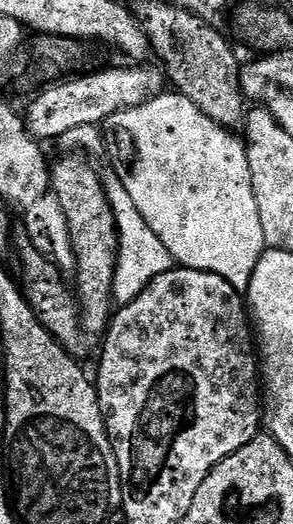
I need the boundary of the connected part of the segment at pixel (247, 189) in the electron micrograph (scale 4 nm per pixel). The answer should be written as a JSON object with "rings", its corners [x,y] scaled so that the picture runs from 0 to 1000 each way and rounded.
{"rings":[[[556,177],[491,200],[396,216],[362,229],[355,250],[365,282],[389,284],[399,273],[444,271],[457,305],[413,328],[416,351],[437,361],[437,376],[451,376],[451,391],[478,399],[478,414],[491,414],[505,437],[546,452],[597,504],[737,521],[809,555],[850,557],[860,521],[911,468],[901,435],[887,431],[887,399],[874,399],[874,368],[860,368],[860,330],[846,323],[836,271],[683,216],[642,185],[604,177]]]}

